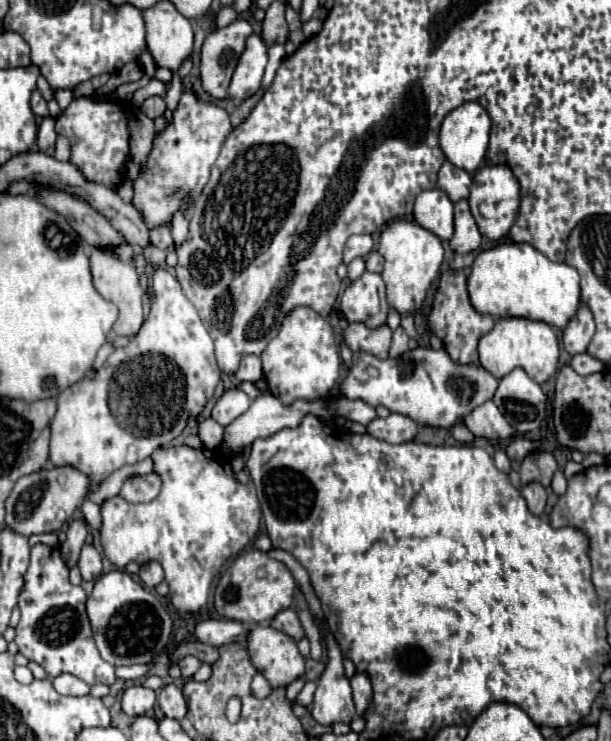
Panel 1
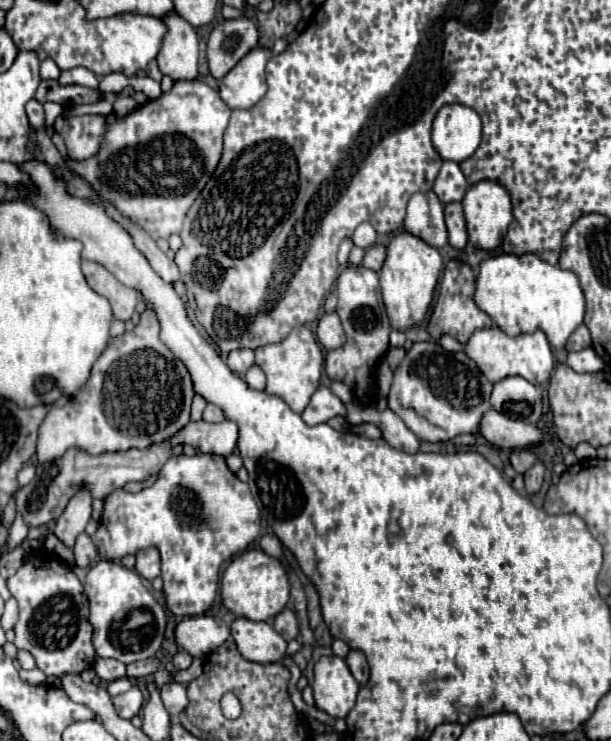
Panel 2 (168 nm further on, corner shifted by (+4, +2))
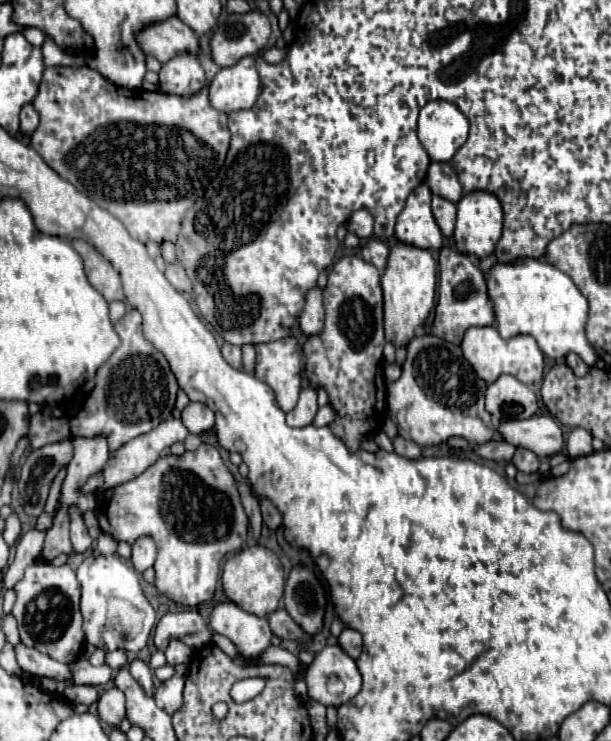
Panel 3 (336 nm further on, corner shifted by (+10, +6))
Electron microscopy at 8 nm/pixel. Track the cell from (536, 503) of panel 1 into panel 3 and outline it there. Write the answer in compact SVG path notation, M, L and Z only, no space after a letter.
M520 447L516 449L516 455L514 455L512 463L514 463L516 469L522 471L522 473L536 473L538 467L540 467L540 459L538 459L532 451L520 449Z

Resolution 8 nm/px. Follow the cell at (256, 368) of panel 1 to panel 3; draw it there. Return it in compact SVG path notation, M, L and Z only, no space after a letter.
M224 343L222 345L222 357L224 361L234 367L234 369L242 369L242 349L236 347L236 345L230 345L230 343Z

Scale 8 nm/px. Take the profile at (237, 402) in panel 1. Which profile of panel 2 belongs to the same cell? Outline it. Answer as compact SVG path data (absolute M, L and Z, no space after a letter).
M208 403L208 405L206 405L206 409L204 409L202 419L204 419L204 421L208 421L208 423L220 423L220 421L224 421L226 417L222 415L222 411L220 411L218 407L214 407L212 403Z

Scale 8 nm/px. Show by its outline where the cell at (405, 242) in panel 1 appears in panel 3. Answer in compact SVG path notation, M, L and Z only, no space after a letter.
M396 243L390 247L386 269L380 277L380 285L384 291L384 331L386 339L392 341L396 347L406 345L412 337L416 327L420 327L430 309L434 307L434 293L436 293L436 261L430 251Z

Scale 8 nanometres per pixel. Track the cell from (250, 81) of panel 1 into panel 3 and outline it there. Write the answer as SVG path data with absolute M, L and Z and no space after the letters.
M244 57L232 67L224 67L216 73L210 89L210 103L218 111L232 113L250 109L260 93L260 79L254 67L254 57Z

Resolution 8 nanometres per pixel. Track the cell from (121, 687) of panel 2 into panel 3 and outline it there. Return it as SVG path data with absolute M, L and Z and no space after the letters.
M70 685L62 691L62 695L70 701L70 703L86 703L92 705L98 699L98 689L90 687L90 685Z

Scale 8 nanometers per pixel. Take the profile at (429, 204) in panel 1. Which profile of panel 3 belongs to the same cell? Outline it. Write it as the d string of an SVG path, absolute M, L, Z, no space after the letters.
M426 183L408 195L402 213L396 219L396 237L402 243L424 247L428 251L442 247L442 231L432 215L432 191Z

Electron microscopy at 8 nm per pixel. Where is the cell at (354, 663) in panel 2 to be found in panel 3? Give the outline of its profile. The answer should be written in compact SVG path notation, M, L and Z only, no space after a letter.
M344 629L342 635L338 637L338 645L346 651L346 655L350 655L356 661L362 651L362 635L354 629Z

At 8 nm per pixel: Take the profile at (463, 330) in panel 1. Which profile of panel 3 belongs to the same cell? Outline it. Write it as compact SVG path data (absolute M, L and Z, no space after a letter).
M444 247L440 251L440 281L438 281L438 303L434 311L434 323L432 323L432 335L460 345L464 331L472 325L484 327L494 323L492 303L486 293L486 281L484 273L460 251L452 251L450 247Z

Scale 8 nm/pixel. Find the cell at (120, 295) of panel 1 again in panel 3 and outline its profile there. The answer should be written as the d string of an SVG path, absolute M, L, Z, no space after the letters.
M72 241L72 247L76 253L82 257L84 263L84 273L92 287L104 295L108 303L112 301L124 301L124 291L120 283L120 275L114 271L114 267L96 251L92 249L86 241Z

